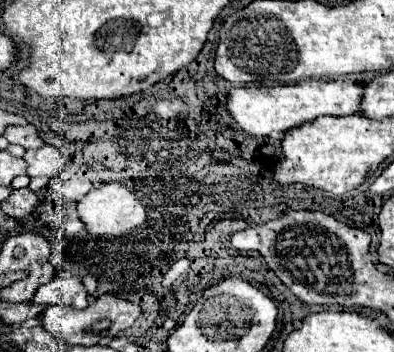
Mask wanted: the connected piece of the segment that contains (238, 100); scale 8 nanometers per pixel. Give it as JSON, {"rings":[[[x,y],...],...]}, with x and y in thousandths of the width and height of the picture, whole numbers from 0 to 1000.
{"rings":[[[886,222],[865,227],[764,227],[754,239],[693,244],[693,250],[591,250],[576,278],[576,313],[637,386],[683,386],[693,375],[734,375],[774,347],[789,347],[810,330],[886,330],[916,318],[921,239]]]}

